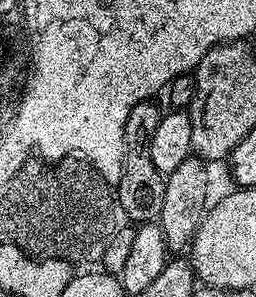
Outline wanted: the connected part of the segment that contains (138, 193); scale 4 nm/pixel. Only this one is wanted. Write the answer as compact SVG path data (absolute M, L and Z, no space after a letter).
M150 99L133 106L125 123L124 140L127 143L127 153L124 158L125 170L117 185L117 199L122 214L131 222L155 222L161 214L161 204L165 201L166 179L153 166L153 158L149 158L149 142L153 138L153 130L157 130L157 122L161 108Z

